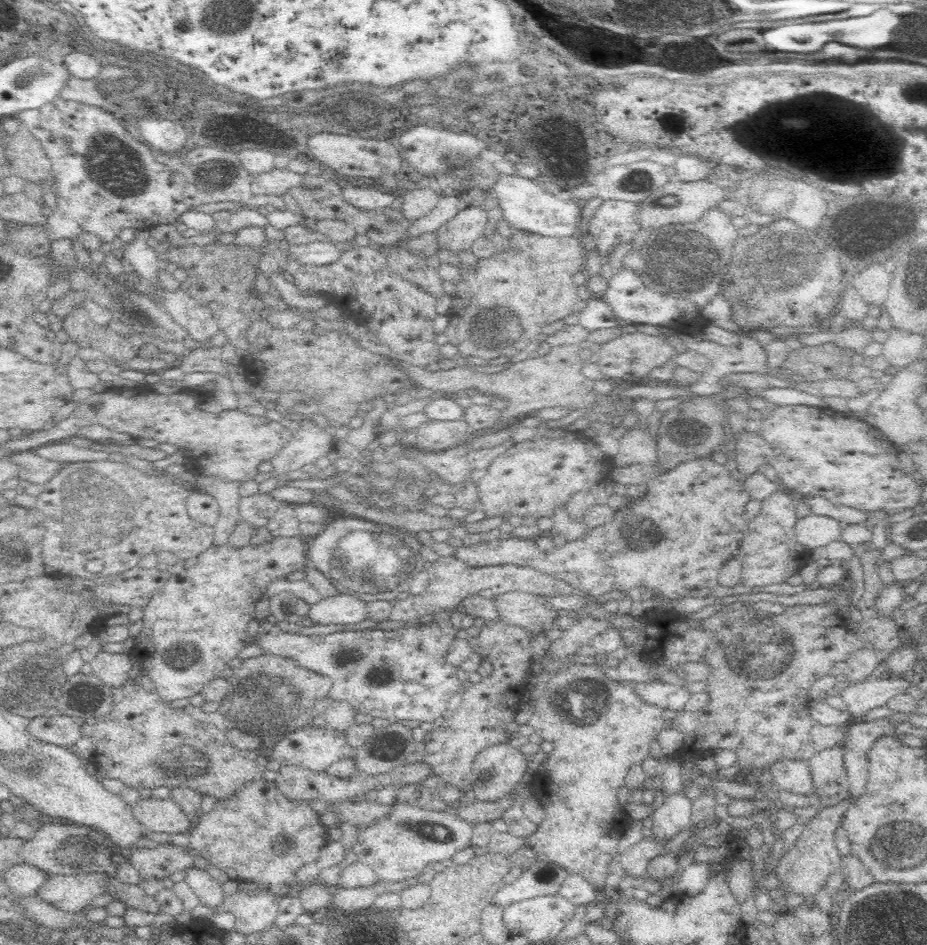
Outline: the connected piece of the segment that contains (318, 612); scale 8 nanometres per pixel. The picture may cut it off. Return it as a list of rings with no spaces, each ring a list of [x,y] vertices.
[[[342,589],[338,594],[323,598],[311,605],[308,622],[316,624],[358,624],[368,619],[367,605],[354,596],[344,596],[348,591]]]

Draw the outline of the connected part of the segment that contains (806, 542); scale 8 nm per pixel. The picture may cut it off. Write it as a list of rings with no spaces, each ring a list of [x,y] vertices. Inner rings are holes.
[[[804,516],[796,521],[794,535],[805,549],[815,550],[830,542],[841,540],[843,528],[828,516]]]

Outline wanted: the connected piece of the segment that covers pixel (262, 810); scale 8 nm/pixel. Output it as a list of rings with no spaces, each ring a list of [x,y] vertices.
[[[274,780],[249,781],[240,791],[224,800],[215,802],[213,809],[206,813],[200,813],[198,824],[188,832],[189,847],[198,852],[198,855],[216,867],[228,879],[237,881],[255,882],[260,887],[267,889],[274,895],[285,896],[294,892],[292,882],[295,882],[294,874],[300,866],[314,862],[318,858],[322,846],[330,840],[325,827],[319,818],[321,807],[306,801],[290,800],[278,791]]]

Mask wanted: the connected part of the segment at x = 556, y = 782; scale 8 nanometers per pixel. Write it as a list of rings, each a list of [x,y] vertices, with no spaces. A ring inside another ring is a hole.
[[[573,664],[556,672],[545,690],[533,697],[536,710],[541,707],[538,704],[542,704],[544,712],[534,714],[526,725],[533,732],[536,730],[540,736],[544,736],[544,740],[553,742],[550,756],[546,758],[542,768],[537,768],[544,772],[538,774],[540,778],[536,799],[542,802],[545,817],[535,832],[525,838],[525,843],[506,858],[510,862],[510,868],[518,867],[522,871],[537,861],[552,862],[568,873],[586,879],[599,890],[607,889],[609,865],[618,857],[619,852],[617,846],[620,841],[621,805],[618,803],[618,788],[626,786],[624,778],[630,767],[650,755],[651,743],[657,740],[661,725],[666,724],[666,718],[661,716],[660,708],[644,702],[629,684],[606,677],[605,670],[598,668],[595,664]],[[582,680],[598,680],[608,688],[608,696],[600,695],[592,704],[600,710],[580,710],[583,699],[589,693],[580,692],[584,688],[566,688],[580,686]],[[551,690],[568,694],[568,702],[565,702],[564,707],[568,708],[568,714],[571,712],[578,719],[580,714],[584,714],[596,722],[578,726],[566,718],[560,718],[560,714],[554,710],[546,712],[547,691]],[[606,698],[608,706],[602,708],[606,704]]]

